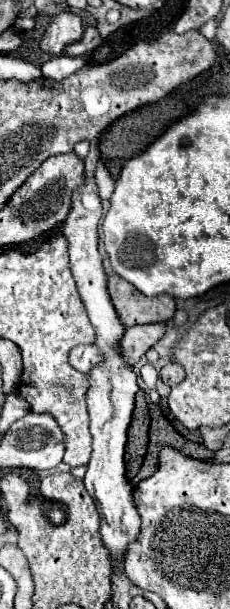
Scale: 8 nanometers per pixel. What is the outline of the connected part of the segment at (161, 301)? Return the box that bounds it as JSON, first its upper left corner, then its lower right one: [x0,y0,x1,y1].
[108,273,176,325]

